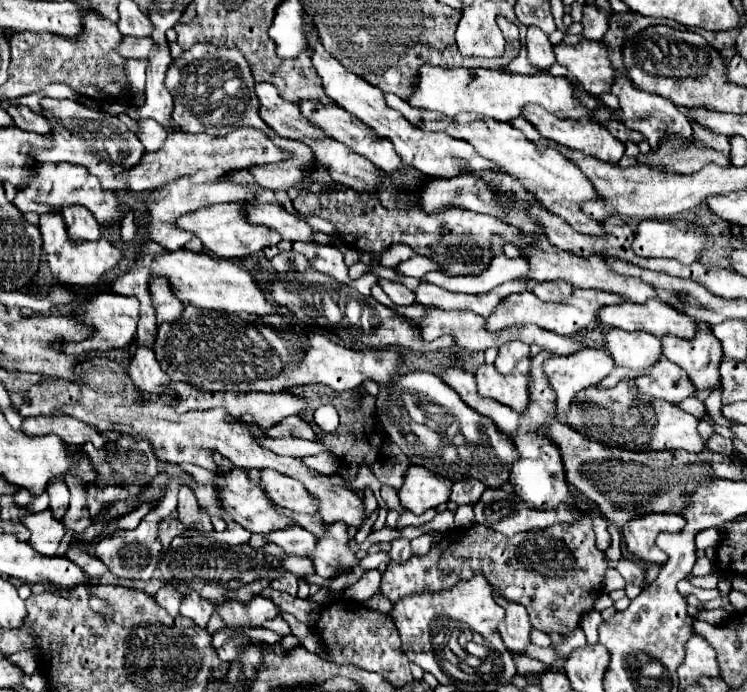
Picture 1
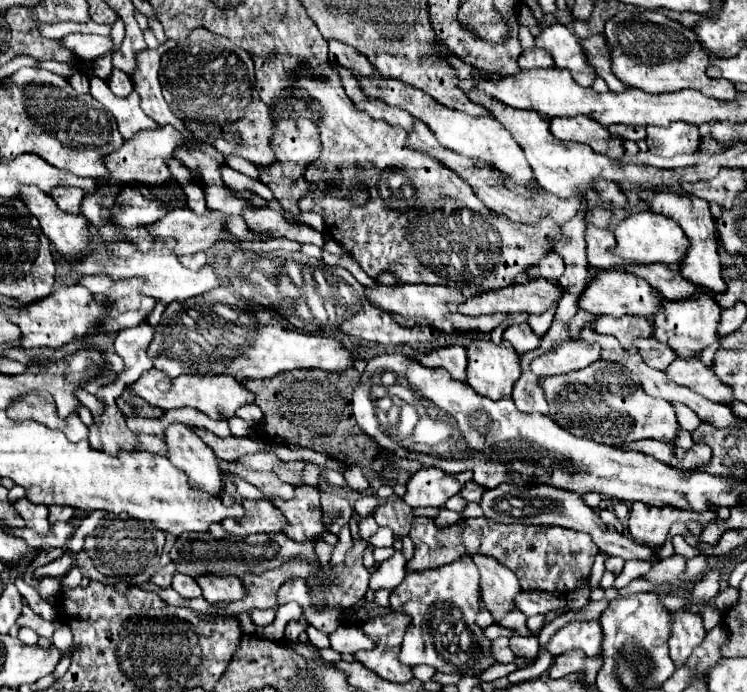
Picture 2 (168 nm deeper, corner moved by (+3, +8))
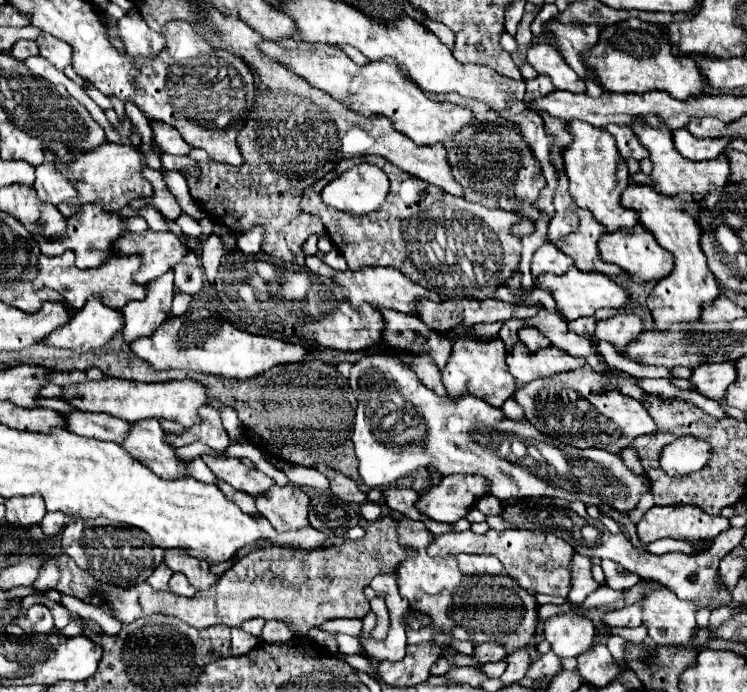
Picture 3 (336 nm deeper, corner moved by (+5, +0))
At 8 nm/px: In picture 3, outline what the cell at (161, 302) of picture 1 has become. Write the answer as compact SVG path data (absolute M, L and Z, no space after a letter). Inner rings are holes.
M92 296L84 308L72 316L68 328L52 332L52 340L48 340L48 344L76 352L90 352L102 348L122 328L122 312L108 308L100 296Z

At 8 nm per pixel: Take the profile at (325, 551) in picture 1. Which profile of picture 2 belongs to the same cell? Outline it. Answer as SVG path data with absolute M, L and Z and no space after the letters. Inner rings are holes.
M300 484L298 488L294 488L294 498L290 500L272 498L272 504L288 520L288 526L282 532L292 540L298 540L298 542L312 540L316 534L326 530L320 522L322 518L320 492L314 486Z

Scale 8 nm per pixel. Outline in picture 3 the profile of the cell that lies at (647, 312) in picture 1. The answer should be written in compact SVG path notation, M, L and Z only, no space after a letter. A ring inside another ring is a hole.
M572 266L562 276L540 276L536 280L536 286L542 288L542 290L552 292L552 298L556 300L556 308L560 310L560 314L566 320L592 316L598 308L616 308L616 310L624 308L624 310L628 310L628 308L636 306L636 300L632 300L626 294L626 290L620 284L616 284L610 276L600 274L600 272L582 272L576 266Z

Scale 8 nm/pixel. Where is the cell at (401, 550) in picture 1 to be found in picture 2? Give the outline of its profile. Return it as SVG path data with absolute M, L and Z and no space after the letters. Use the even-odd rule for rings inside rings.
M398 550L382 566L378 566L378 570L370 576L370 590L380 590L380 588L392 590L404 580L404 576L406 576L406 562L402 552Z

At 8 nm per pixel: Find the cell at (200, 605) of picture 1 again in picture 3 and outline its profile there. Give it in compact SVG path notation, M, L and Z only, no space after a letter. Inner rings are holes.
M174 574L174 576L170 578L170 590L172 590L174 594L178 594L178 596L188 596L188 598L192 598L192 596L196 594L196 590L188 584L186 576L180 576L180 574Z

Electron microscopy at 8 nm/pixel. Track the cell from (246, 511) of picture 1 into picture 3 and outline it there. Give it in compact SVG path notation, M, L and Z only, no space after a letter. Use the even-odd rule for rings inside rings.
M156 418L140 420L132 424L128 438L122 442L122 446L136 456L142 464L152 468L160 478L186 478L188 474L188 462L180 460L176 454L176 448L166 442L166 430L160 426Z

